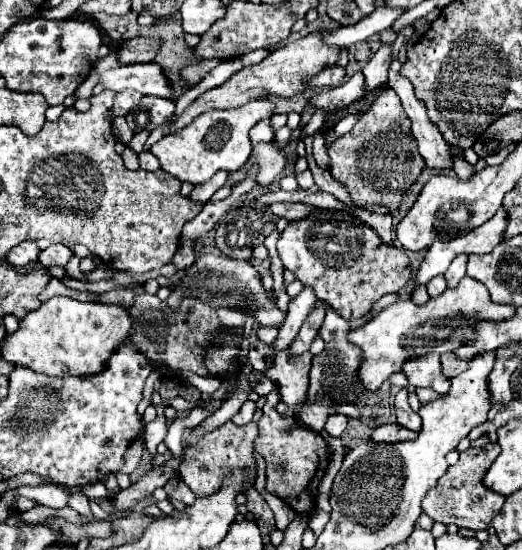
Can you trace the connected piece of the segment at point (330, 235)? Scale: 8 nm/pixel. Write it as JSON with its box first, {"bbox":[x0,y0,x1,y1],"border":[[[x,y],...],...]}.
{"bbox":[278,210,412,320],"border":[[[326,210],[318,216],[290,222],[278,240],[278,256],[284,268],[296,276],[296,280],[314,290],[318,302],[334,308],[346,320],[360,320],[378,298],[388,292],[400,292],[408,284],[412,272],[410,260],[404,250],[384,244],[380,236],[364,222],[360,222],[354,214],[340,210]]]}

